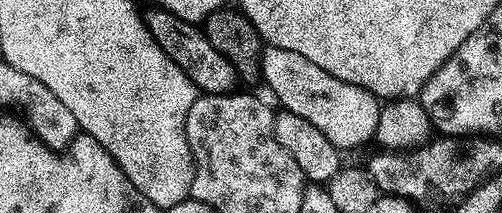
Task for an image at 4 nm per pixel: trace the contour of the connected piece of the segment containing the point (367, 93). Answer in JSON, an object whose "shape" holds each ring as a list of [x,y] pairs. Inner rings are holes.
{"shape":[[[265,47],[262,70],[263,83],[276,95],[275,103],[280,103],[279,107],[285,112],[306,118],[310,126],[318,126],[334,147],[360,148],[375,137],[382,104],[370,90],[334,78],[334,74],[322,70],[322,66],[314,66],[310,58],[302,58],[302,54],[294,54],[294,50]]]}

